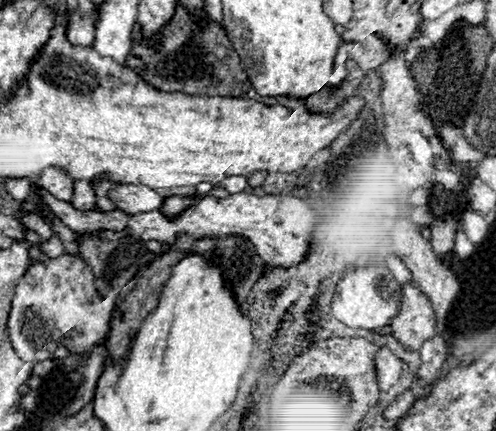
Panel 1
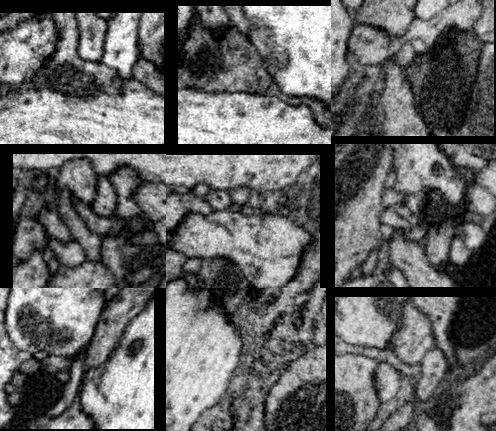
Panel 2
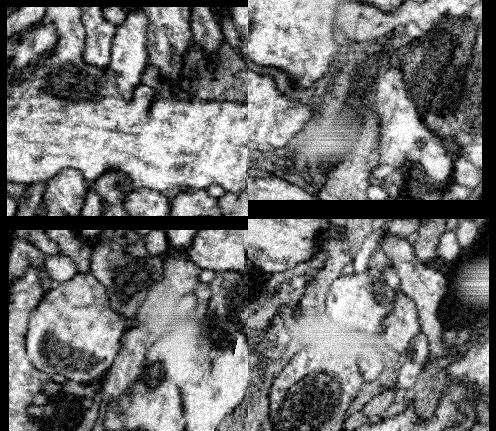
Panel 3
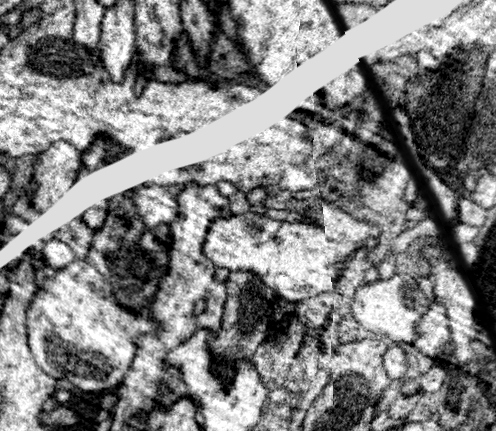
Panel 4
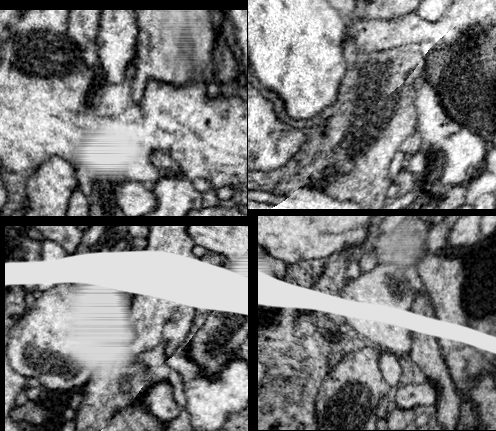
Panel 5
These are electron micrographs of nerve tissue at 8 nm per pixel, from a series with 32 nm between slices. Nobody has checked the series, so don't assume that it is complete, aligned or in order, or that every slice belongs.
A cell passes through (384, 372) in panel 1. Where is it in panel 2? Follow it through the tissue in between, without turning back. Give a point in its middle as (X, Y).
(389, 380)

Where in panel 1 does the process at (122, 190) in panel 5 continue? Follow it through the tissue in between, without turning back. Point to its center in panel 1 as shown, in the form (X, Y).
(133, 199)

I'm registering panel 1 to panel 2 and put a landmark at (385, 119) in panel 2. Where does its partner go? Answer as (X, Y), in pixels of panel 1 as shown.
(388, 119)

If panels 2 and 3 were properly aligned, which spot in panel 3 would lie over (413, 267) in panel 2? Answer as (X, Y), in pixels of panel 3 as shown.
(404, 260)

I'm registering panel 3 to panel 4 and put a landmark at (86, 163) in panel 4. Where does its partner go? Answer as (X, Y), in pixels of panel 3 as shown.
(94, 189)

